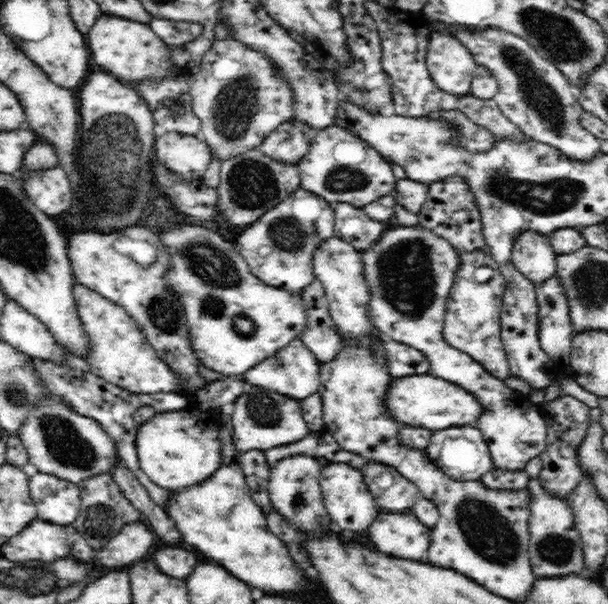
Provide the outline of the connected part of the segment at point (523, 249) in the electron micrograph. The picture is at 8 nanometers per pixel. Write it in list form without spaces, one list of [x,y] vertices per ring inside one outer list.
[[[521,230],[512,239],[510,252],[514,266],[534,283],[557,274],[557,252],[539,230]]]

